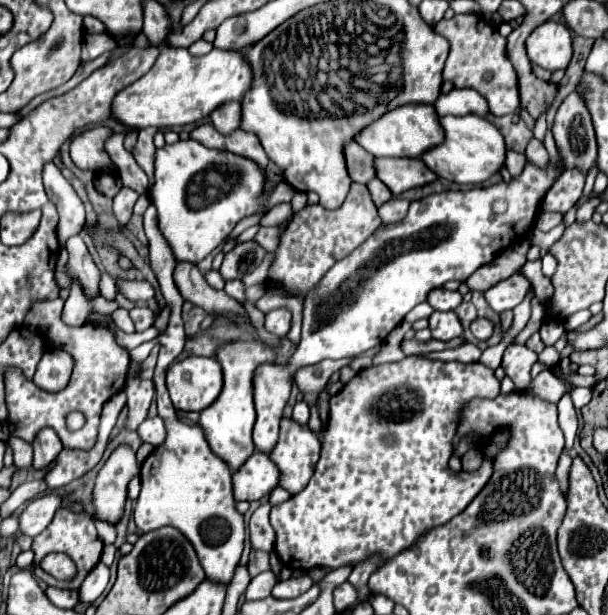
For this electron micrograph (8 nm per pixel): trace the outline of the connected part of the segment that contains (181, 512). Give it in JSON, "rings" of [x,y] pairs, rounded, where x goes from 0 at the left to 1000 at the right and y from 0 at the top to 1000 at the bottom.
{"rings":[[[247,330],[247,337],[240,340],[240,346],[237,346],[237,376],[240,376],[240,385],[243,385],[243,392],[247,392],[247,398],[243,398],[243,405],[247,405],[247,428],[250,428],[250,437],[260,444],[260,450],[266,450],[266,454],[260,454],[260,460],[263,460],[263,473],[266,473],[266,480],[270,480],[270,489],[273,489],[273,496],[280,499],[280,525],[276,525],[276,535],[273,535],[273,541],[266,545],[266,548],[260,548],[260,558],[263,558],[263,577],[260,577],[260,593],[257,593],[257,600],[253,600],[253,623],[257,623],[257,652],[260,652],[260,675],[273,685],[273,698],[276,698],[276,707],[273,707],[273,717],[266,720],[266,724],[260,724],[260,727],[253,727],[253,733],[240,743],[240,750],[234,753],[234,759],[230,759],[230,782],[234,782],[234,798],[230,798],[230,808],[227,808],[227,815],[224,815],[224,821],[220,821],[220,847],[224,847],[224,854],[227,854],[227,863],[230,867],[243,867],[243,863],[250,863],[250,860],[260,860],[260,857],[270,857],[270,854],[283,854],[283,857],[289,857],[289,860],[296,860],[309,876],[313,876],[313,883],[319,886],[319,893],[322,893],[322,899],[326,899],[326,909],[329,909],[329,915],[332,915],[332,922],[336,922],[336,928],[339,928],[339,938],[345,938],[349,945],[375,945],[378,948],[378,941],[382,941],[382,932],[385,932],[385,925],[388,925],[388,919],[391,919],[391,912],[395,912],[395,902],[398,902],[398,893],[401,893],[401,847],[398,847],[398,837],[388,831],[388,824],[385,824],[385,805],[382,805],[382,769],[378,769],[378,763],[375,763],[375,756],[359,743],[359,740],[352,740],[349,733],[345,733],[345,727],[342,727],[342,720],[339,720],[339,711],[336,711],[336,704],[332,704],[332,694],[329,691],[306,691],[306,688],[299,688],[299,685],[293,685],[293,678],[289,678],[289,668],[286,668],[286,659],[283,659],[283,652],[280,652],[280,646],[276,646],[276,633],[273,633],[273,603],[276,603],[276,593],[296,577],[296,571],[303,567],[303,558],[306,558],[306,541],[303,541],[303,522],[299,522],[299,496],[303,496],[303,486],[299,486],[299,480],[296,480],[296,473],[289,470],[289,463],[286,463],[286,454],[283,454],[283,441],[286,441],[286,418],[283,418],[283,411],[280,411],[280,402],[276,402],[276,395],[270,392],[270,385],[263,382],[263,376],[260,376],[260,359],[258,359],[258,341],[255,337],[250,337],[250,330]]]}

